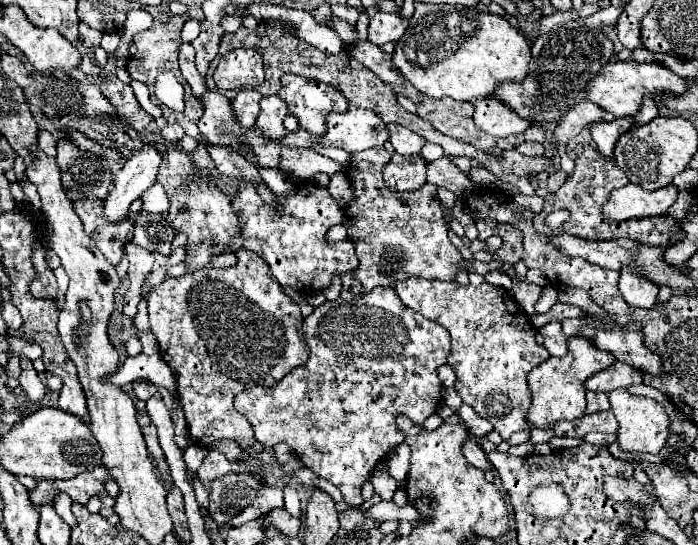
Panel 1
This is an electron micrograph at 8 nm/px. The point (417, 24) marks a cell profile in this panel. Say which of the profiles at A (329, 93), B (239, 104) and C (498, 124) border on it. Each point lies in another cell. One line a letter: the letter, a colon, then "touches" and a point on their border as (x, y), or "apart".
A: apart
B: apart
C: touches (481, 97)

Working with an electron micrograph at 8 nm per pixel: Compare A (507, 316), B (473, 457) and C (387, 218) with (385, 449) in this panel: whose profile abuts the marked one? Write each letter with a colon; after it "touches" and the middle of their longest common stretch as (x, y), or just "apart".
A: touches (426, 318)
B: apart
C: touches (366, 292)

